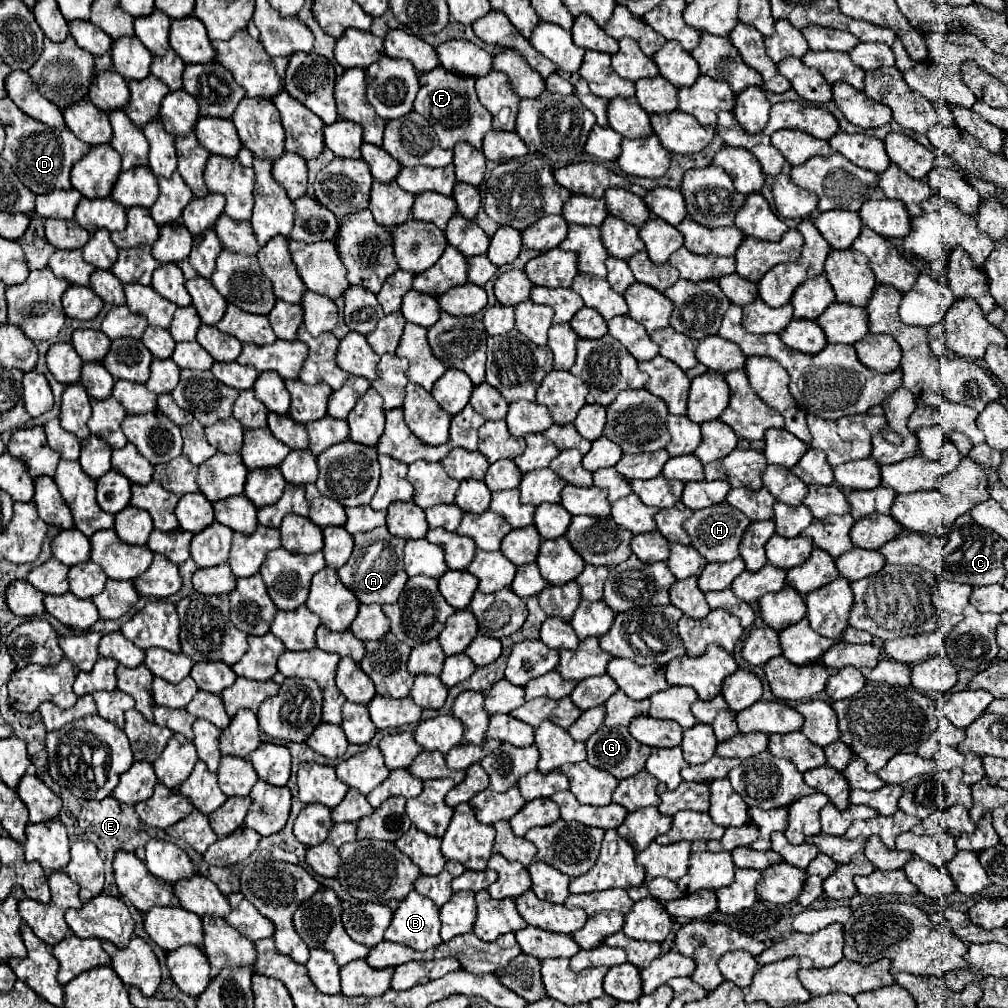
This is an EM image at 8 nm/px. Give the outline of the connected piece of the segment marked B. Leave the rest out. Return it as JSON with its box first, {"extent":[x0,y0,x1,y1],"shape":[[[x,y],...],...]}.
{"extent":[384,891,442,951],"shape":[[[410,891],[394,911],[384,939],[412,947],[416,951],[438,947],[442,943],[438,907],[428,897]]]}

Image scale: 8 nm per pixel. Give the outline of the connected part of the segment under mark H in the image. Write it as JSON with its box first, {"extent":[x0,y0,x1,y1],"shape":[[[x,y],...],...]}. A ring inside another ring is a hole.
{"extent":[686,503,750,563],"shape":[[[718,503],[706,509],[698,509],[694,511],[694,515],[686,521],[686,531],[692,539],[692,547],[706,559],[706,561],[716,561],[716,563],[726,563],[736,559],[738,553],[738,545],[742,539],[744,529],[750,525],[750,519],[744,517],[744,513],[740,513],[738,509],[734,509],[728,503]]]}

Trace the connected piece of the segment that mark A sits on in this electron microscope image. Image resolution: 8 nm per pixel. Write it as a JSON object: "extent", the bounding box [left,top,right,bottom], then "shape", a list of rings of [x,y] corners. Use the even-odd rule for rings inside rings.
{"extent":[338,527,408,605],"shape":[[[376,527],[368,533],[356,533],[354,541],[356,541],[356,545],[354,545],[354,551],[352,551],[352,559],[348,559],[348,563],[338,569],[340,581],[362,603],[368,603],[368,605],[370,603],[378,603],[378,605],[396,603],[400,591],[404,589],[404,585],[408,581],[408,575],[400,567],[406,539],[390,535],[390,531],[386,527]]]}

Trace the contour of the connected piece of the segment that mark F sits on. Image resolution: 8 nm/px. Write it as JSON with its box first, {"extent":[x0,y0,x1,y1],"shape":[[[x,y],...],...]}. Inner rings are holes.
{"extent":[414,65,492,149],"shape":[[[440,65],[434,71],[420,75],[420,91],[414,101],[414,111],[430,121],[440,139],[440,147],[444,149],[454,149],[458,141],[468,141],[474,149],[480,149],[482,137],[492,129],[492,115],[480,105],[474,91],[474,79],[456,75]]]}

